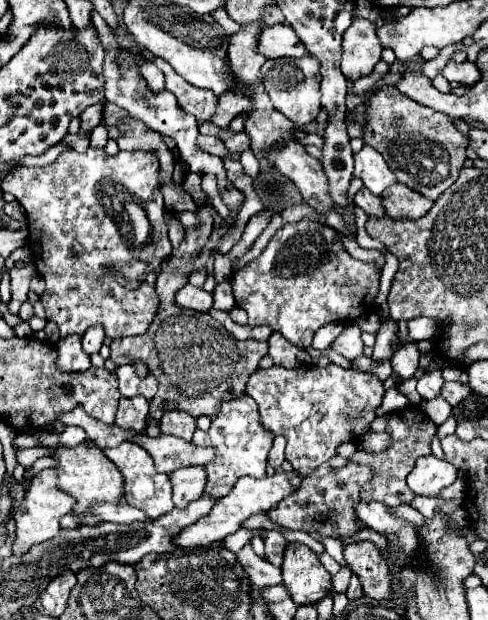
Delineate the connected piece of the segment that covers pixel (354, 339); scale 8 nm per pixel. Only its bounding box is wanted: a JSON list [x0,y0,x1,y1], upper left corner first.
[331,323,363,361]

